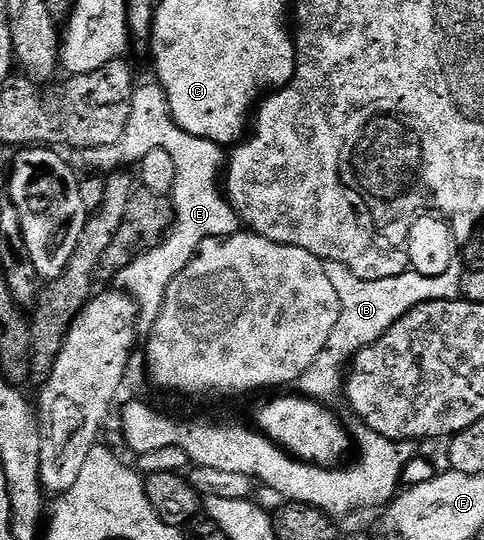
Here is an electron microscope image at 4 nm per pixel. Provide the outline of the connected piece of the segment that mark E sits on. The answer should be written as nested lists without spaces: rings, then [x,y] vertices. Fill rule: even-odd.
[[[158,83],[136,86],[132,95],[132,115],[129,131],[112,153],[100,152],[85,154],[78,159],[83,166],[101,169],[111,173],[120,167],[138,164],[153,150],[167,153],[175,167],[174,185],[171,192],[174,207],[174,221],[168,234],[157,247],[142,250],[117,275],[116,283],[120,290],[130,295],[137,303],[138,328],[142,332],[152,330],[162,309],[166,291],[175,279],[191,262],[207,239],[228,238],[240,232],[241,222],[237,211],[228,203],[223,194],[220,177],[225,161],[225,153],[220,144],[195,137],[187,133],[169,113],[165,90]]]

